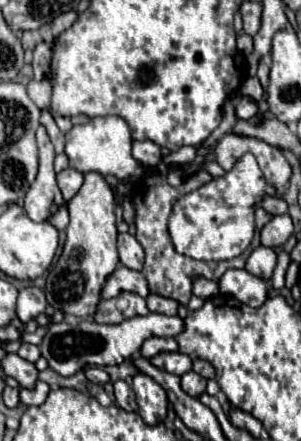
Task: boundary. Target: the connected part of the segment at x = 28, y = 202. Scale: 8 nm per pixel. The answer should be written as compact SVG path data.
M41 126L37 130L37 146L39 146L39 174L25 194L25 212L33 222L45 222L51 214L57 212L59 206L65 204L57 180L55 180L53 144Z

